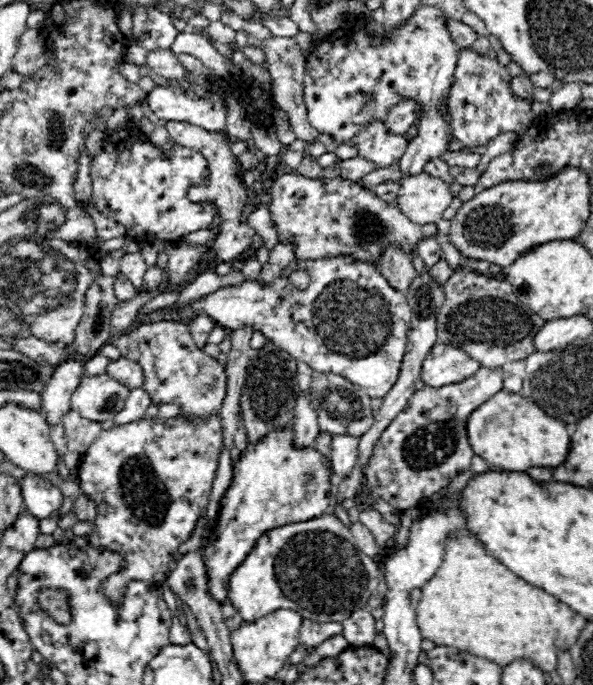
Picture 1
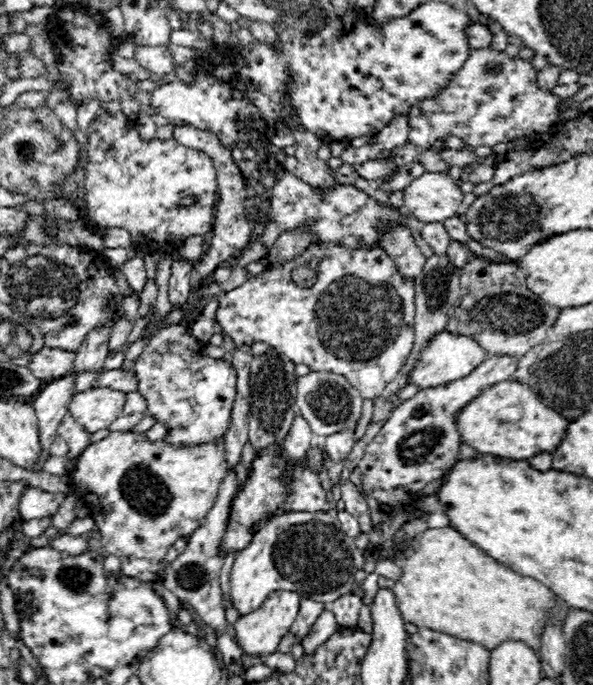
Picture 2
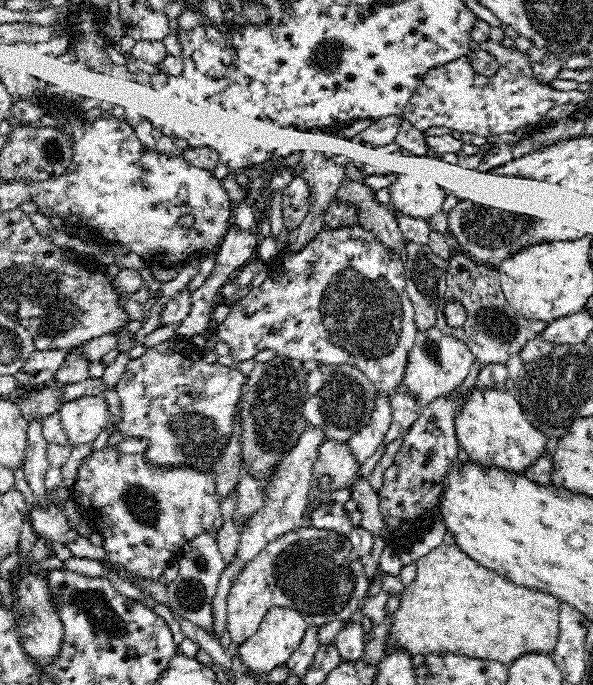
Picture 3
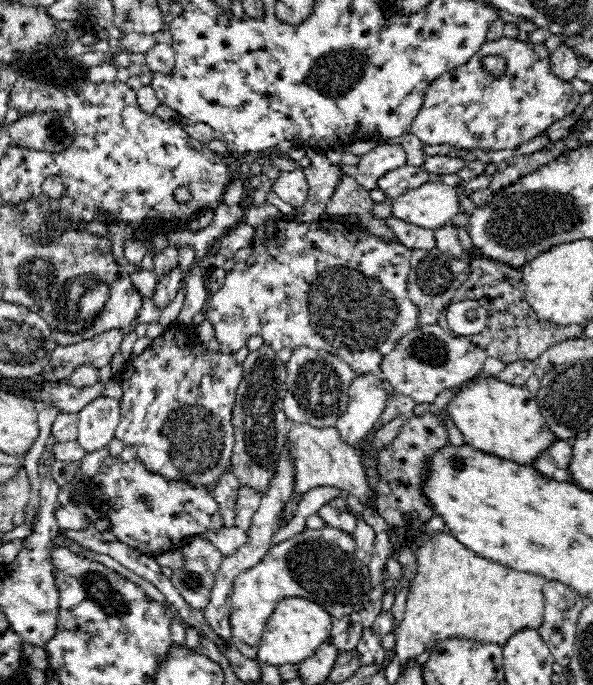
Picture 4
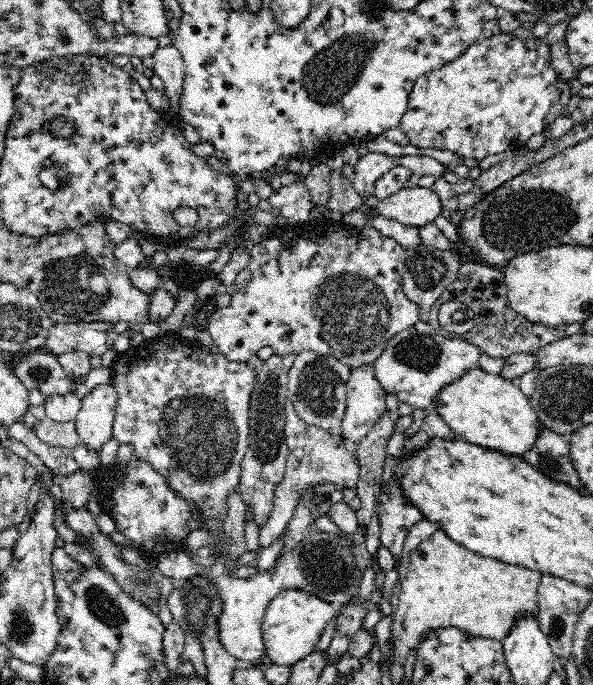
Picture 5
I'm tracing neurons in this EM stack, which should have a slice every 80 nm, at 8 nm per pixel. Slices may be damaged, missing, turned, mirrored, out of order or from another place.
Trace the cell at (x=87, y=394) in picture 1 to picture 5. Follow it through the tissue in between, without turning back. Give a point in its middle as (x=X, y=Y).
(x=95, y=425)

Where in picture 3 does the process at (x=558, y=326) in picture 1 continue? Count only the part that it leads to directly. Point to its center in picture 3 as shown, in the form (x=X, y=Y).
(x=574, y=330)

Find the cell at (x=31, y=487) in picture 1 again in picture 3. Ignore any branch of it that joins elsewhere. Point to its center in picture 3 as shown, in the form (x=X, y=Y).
(x=52, y=523)

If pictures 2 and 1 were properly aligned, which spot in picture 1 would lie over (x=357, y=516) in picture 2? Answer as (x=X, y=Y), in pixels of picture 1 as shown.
(x=369, y=526)

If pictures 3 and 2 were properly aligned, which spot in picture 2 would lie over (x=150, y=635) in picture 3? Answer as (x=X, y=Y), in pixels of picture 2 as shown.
(x=142, y=613)

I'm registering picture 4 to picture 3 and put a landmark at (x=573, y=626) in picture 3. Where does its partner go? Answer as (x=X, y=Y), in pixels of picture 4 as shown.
(x=562, y=610)

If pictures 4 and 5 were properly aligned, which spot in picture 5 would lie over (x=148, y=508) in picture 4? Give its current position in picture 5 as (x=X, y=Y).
(x=150, y=506)

